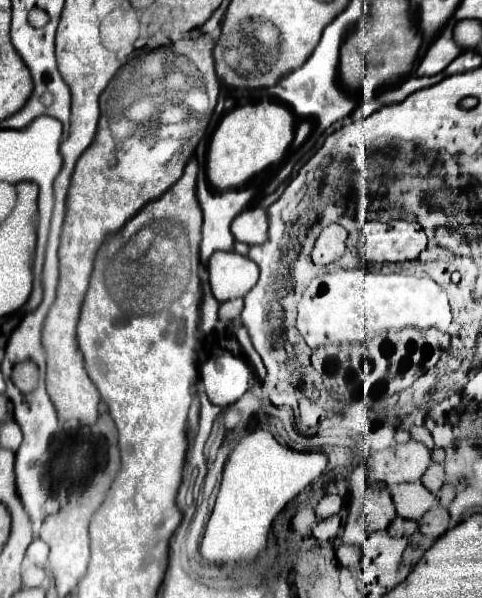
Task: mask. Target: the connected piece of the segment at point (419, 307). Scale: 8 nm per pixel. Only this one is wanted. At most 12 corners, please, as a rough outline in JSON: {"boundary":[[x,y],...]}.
{"boundary":[[315,277],[297,329],[311,349],[451,323],[433,279]]}

